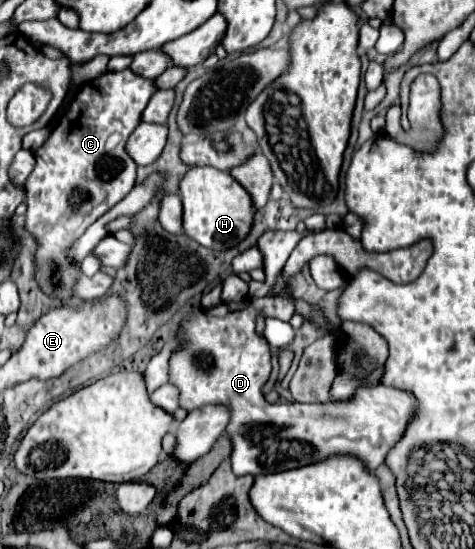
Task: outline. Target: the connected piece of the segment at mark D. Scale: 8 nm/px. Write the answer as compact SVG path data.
M274 295L272 297L248 297L236 305L218 305L208 311L192 309L192 313L182 321L182 335L186 339L186 347L170 359L170 383L180 389L180 407L184 409L200 409L206 403L222 403L230 405L232 419L226 429L226 435L232 439L232 469L236 475L264 475L286 469L296 469L308 463L316 463L334 453L350 453L358 455L370 471L380 467L386 461L386 455L398 443L414 411L418 409L418 401L410 391L398 387L364 387L356 391L354 399L326 405L272 405L264 399L262 387L270 379L272 373L272 353L270 345L264 337L256 333L256 317L266 313L266 317L280 317L282 321L290 321L294 315L294 303L291 299Z

